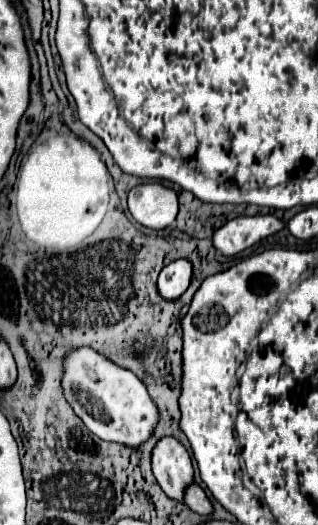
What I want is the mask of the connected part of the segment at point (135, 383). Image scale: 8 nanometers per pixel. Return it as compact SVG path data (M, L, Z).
M80 346L64 356L60 382L66 402L96 436L126 446L140 446L150 438L158 422L158 410L152 404L146 386L134 372L118 366L90 346Z

